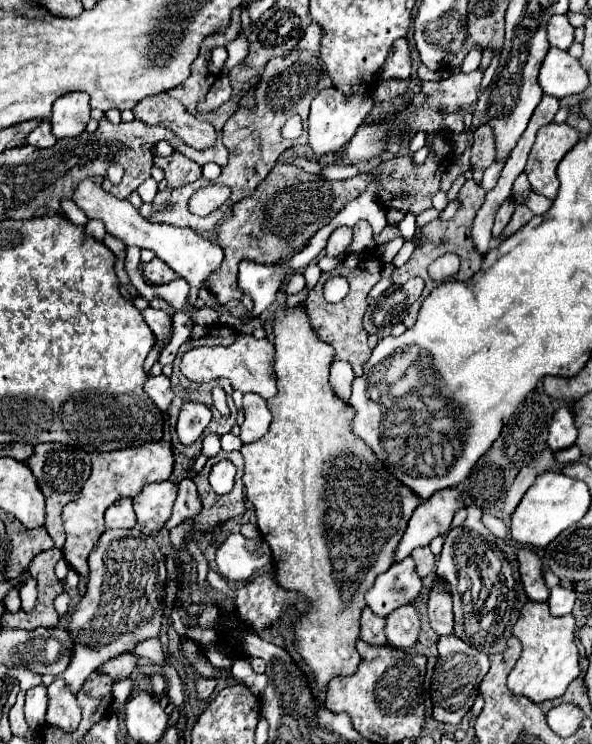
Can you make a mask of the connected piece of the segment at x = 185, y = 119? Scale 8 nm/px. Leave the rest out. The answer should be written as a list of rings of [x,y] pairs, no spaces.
[[[169,94],[147,96],[135,104],[133,114],[137,120],[145,124],[161,124],[173,130],[181,139],[193,148],[209,148],[215,144],[215,130],[213,126],[185,110],[185,106],[171,98]]]

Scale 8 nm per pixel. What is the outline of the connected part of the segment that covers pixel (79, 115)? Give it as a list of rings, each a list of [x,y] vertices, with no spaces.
[[[71,92],[53,104],[51,126],[57,138],[79,136],[89,122],[89,94]]]

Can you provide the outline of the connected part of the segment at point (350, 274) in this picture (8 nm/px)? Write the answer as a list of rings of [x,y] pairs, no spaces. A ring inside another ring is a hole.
[[[347,260],[345,266],[341,266],[337,270],[337,274],[341,274],[341,276],[345,276],[349,280],[349,294],[341,302],[329,304],[323,298],[323,284],[325,284],[325,274],[323,274],[319,284],[309,292],[307,316],[309,316],[309,322],[313,326],[313,332],[317,332],[319,340],[323,340],[323,342],[327,342],[327,344],[331,344],[335,348],[335,358],[333,360],[347,360],[353,366],[355,376],[361,376],[365,362],[371,356],[371,348],[367,346],[367,336],[365,336],[365,332],[361,332],[361,316],[365,314],[365,308],[367,308],[365,298],[369,296],[371,288],[379,282],[381,270],[367,272],[367,270],[361,270],[355,262]],[[347,264],[349,264],[349,268],[347,268]]]

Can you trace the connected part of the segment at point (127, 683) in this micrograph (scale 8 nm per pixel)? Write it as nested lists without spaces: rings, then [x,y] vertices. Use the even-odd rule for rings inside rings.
[[[127,678],[127,680],[119,680],[119,682],[115,682],[115,684],[111,686],[111,690],[113,690],[113,698],[115,698],[115,702],[117,702],[117,708],[123,710],[125,702],[127,702],[129,696],[131,696],[133,682],[131,682],[129,678]]]

